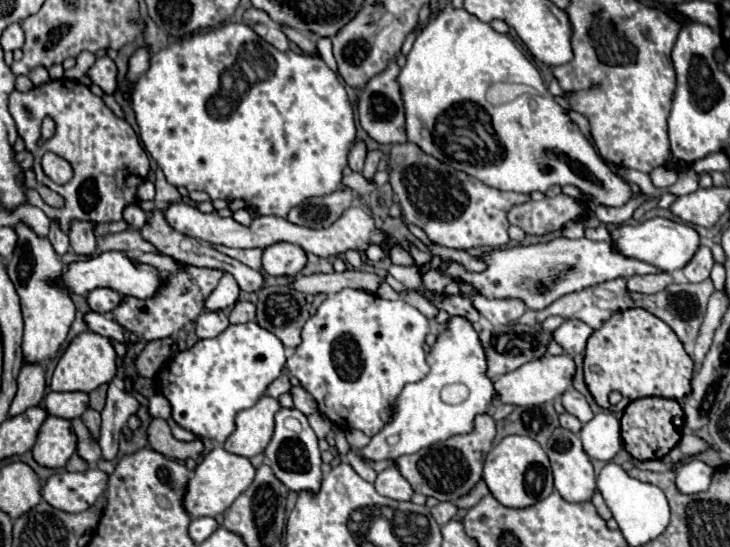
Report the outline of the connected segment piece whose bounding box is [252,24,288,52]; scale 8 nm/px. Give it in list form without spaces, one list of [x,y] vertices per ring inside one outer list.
[[[256,24],[256,26],[252,26],[252,30],[262,38],[262,40],[266,40],[268,44],[272,44],[274,48],[278,48],[278,50],[288,50],[288,38],[286,38],[286,34],[276,26],[276,24],[270,24],[270,26],[266,26],[266,24]]]

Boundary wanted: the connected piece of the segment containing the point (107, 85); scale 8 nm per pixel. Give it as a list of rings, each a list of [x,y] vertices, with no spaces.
[[[108,56],[96,58],[92,68],[86,72],[86,76],[94,84],[98,84],[106,94],[114,94],[114,90],[116,90],[116,64]]]

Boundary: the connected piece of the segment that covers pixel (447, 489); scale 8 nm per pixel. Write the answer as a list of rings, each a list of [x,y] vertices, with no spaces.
[[[478,414],[474,418],[474,430],[468,434],[452,436],[444,442],[436,442],[430,448],[422,448],[416,454],[396,458],[398,472],[410,482],[414,492],[422,492],[424,496],[432,496],[440,502],[456,500],[466,496],[476,482],[482,478],[482,464],[484,464],[484,450],[482,446],[490,446],[496,436],[494,418],[490,414]]]

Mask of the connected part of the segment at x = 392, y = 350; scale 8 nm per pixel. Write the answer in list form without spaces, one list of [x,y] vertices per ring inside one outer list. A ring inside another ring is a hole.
[[[344,288],[330,294],[302,328],[302,342],[296,346],[294,356],[286,362],[290,376],[298,378],[300,386],[308,390],[318,402],[318,410],[340,428],[356,428],[374,436],[384,428],[380,412],[396,400],[400,388],[408,382],[418,382],[428,374],[424,342],[430,332],[428,318],[406,304],[404,300],[384,300],[364,290]]]

